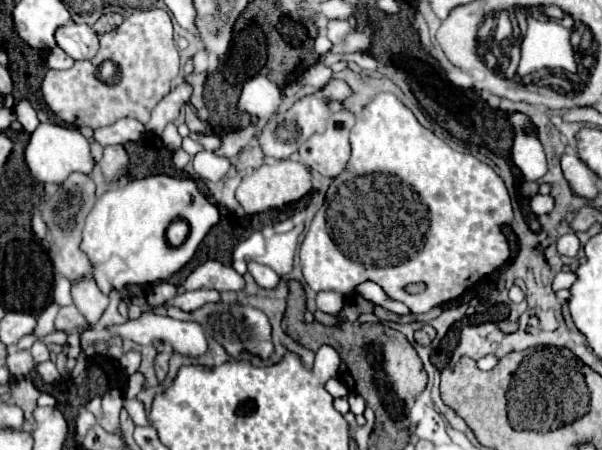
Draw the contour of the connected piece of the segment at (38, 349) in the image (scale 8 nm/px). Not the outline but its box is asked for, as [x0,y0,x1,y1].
[30,342,50,364]

